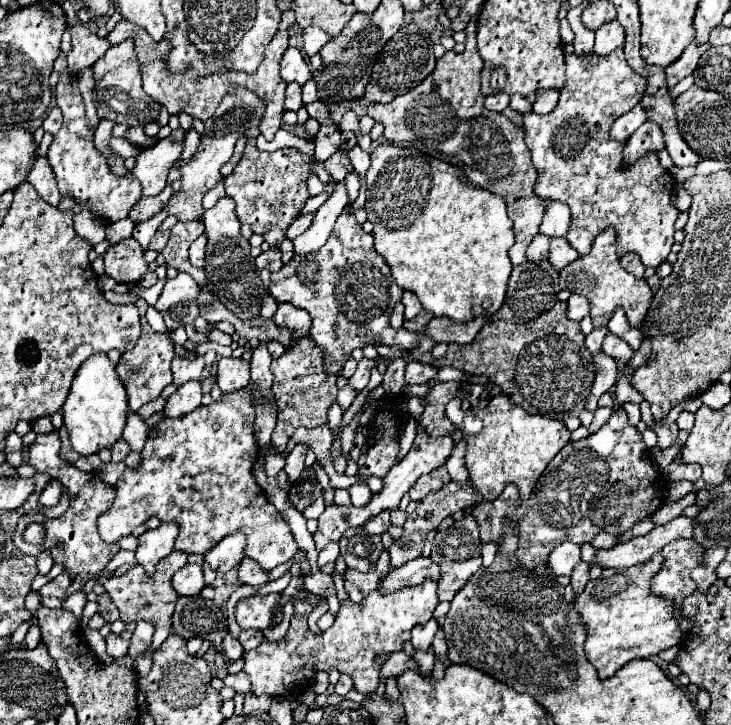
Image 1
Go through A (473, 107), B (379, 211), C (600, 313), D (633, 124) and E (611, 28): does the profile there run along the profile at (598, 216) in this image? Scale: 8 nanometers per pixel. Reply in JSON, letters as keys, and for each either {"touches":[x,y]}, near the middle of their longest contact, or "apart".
{"A":{"touches":[536,172]},"B":"apart","C":{"touches":[596,237]},"D":{"touches":[614,122]},"E":{"touches":[608,53]}}

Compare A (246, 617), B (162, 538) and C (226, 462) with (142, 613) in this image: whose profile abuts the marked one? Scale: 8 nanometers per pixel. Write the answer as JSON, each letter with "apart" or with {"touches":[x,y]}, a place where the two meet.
{"A":"apart","B":{"touches":[155,566]},"C":{"touches":[181,551]}}

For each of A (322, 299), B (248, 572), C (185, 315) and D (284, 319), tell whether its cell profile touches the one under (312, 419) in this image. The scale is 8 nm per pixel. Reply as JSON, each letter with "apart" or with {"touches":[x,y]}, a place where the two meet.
{"A":{"touches":[323,356]},"B":"apart","C":"apart","D":{"touches":[297,342]}}

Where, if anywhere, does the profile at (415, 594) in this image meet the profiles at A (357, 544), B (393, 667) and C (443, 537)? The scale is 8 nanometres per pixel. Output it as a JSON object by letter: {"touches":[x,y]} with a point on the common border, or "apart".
{"A":"apart","B":{"touches":[391,654]},"C":{"touches":[437,592]}}

